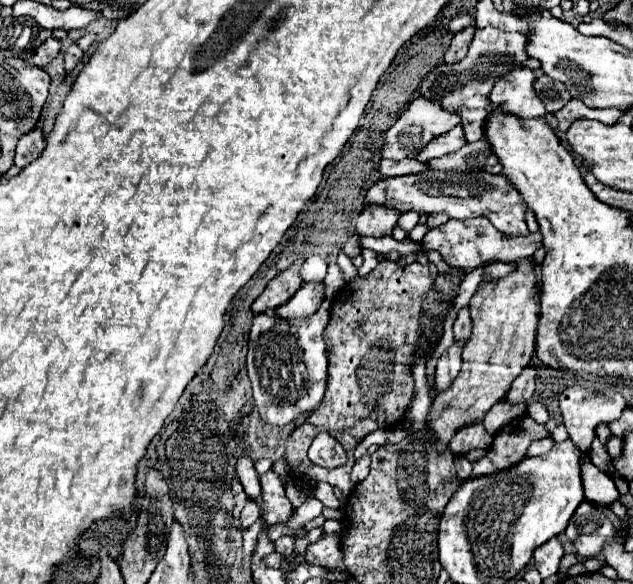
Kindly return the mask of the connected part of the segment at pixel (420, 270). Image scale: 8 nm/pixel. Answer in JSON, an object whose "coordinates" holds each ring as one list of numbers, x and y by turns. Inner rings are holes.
{"coordinates":[[379,262,375,270,371,270,365,278,351,280,343,288,343,292,337,294,331,308,331,320,323,332,325,342,333,346,333,350,329,352,329,380,323,402,287,438,285,460,295,480,305,478,315,482,329,482,341,488,345,496,349,496,353,488,351,468,355,464,353,452,357,444,373,430,391,428,399,424,409,408,415,386,411,364,417,356,417,348,423,336,423,296,429,290,433,290,433,286,435,278,431,276,429,268,419,262,409,264,405,268,393,262],[383,340,401,340,401,348,387,348,381,344],[381,352,389,352,393,356,385,358,385,354,381,356],[399,352,403,352,403,360],[397,364,409,364,409,380,405,380,401,388,397,388,395,382,391,382,391,372,395,376],[319,432,329,432,343,444,349,456,349,462,345,466,329,470,315,466,309,460,307,450]]}

